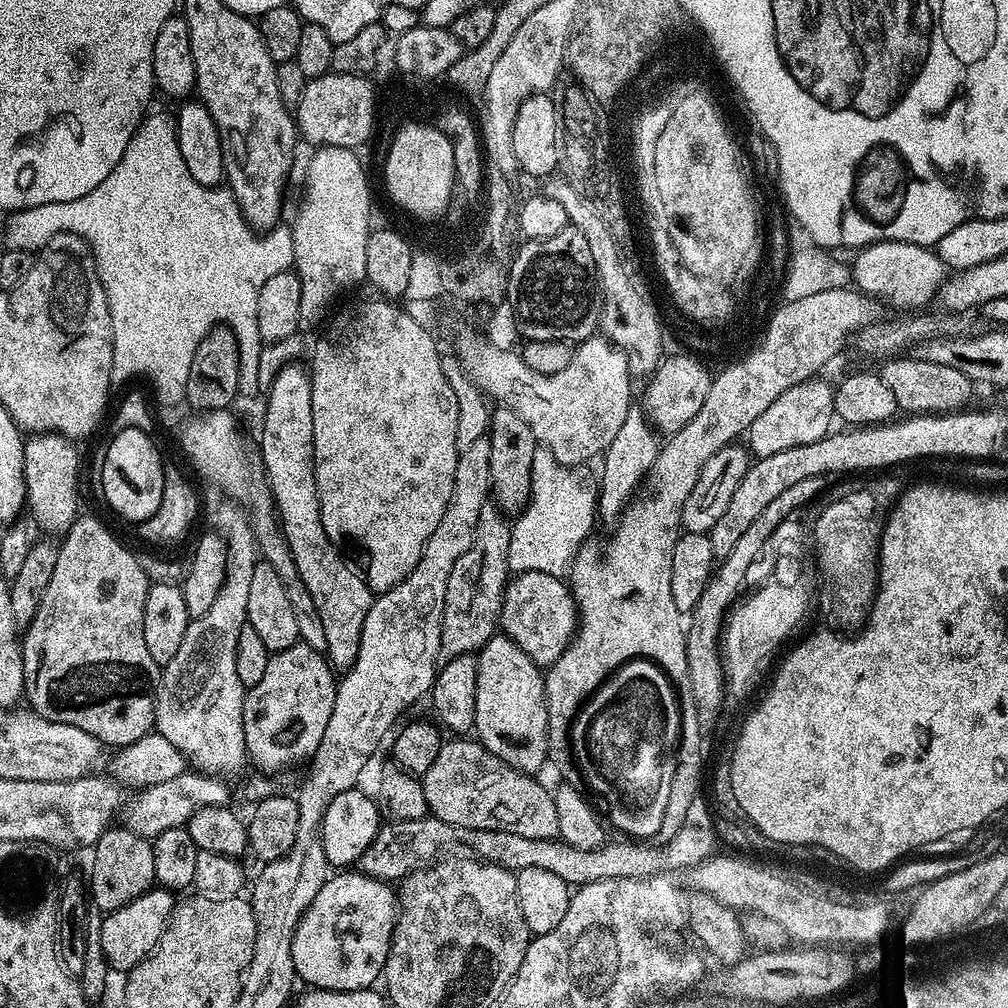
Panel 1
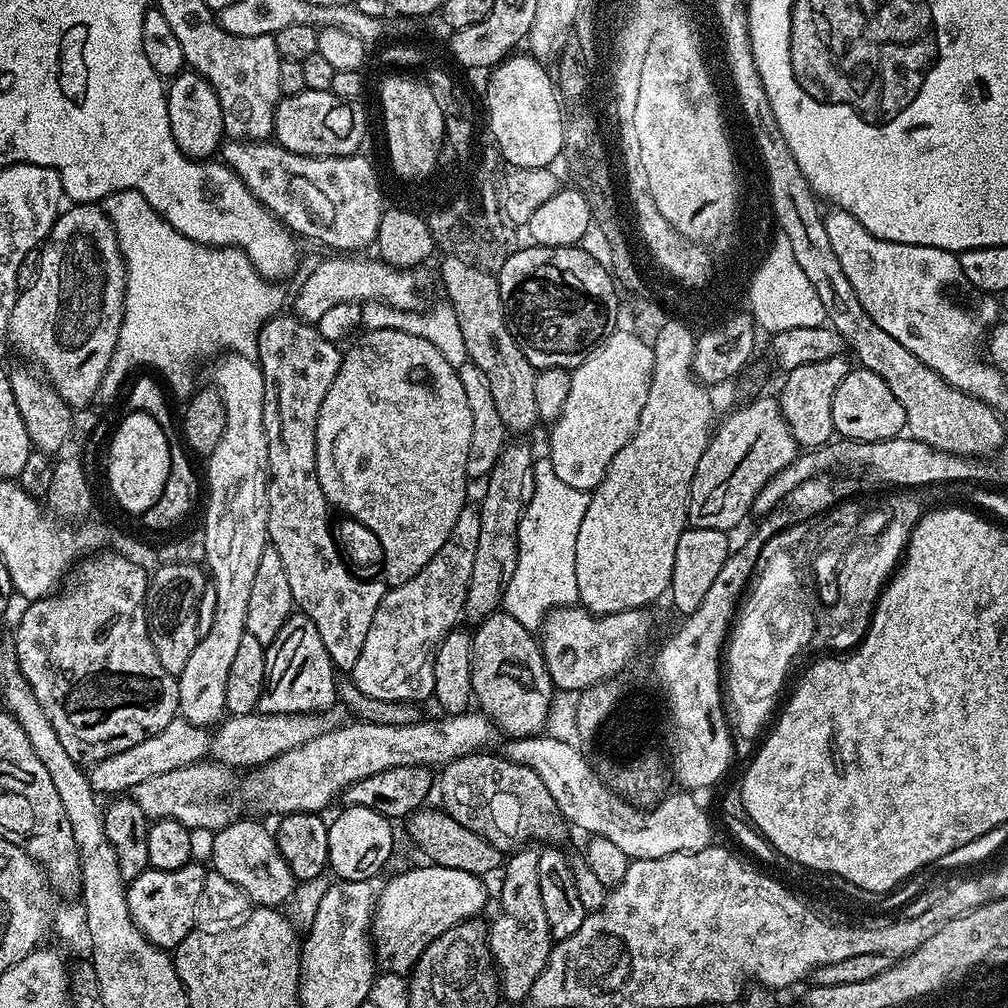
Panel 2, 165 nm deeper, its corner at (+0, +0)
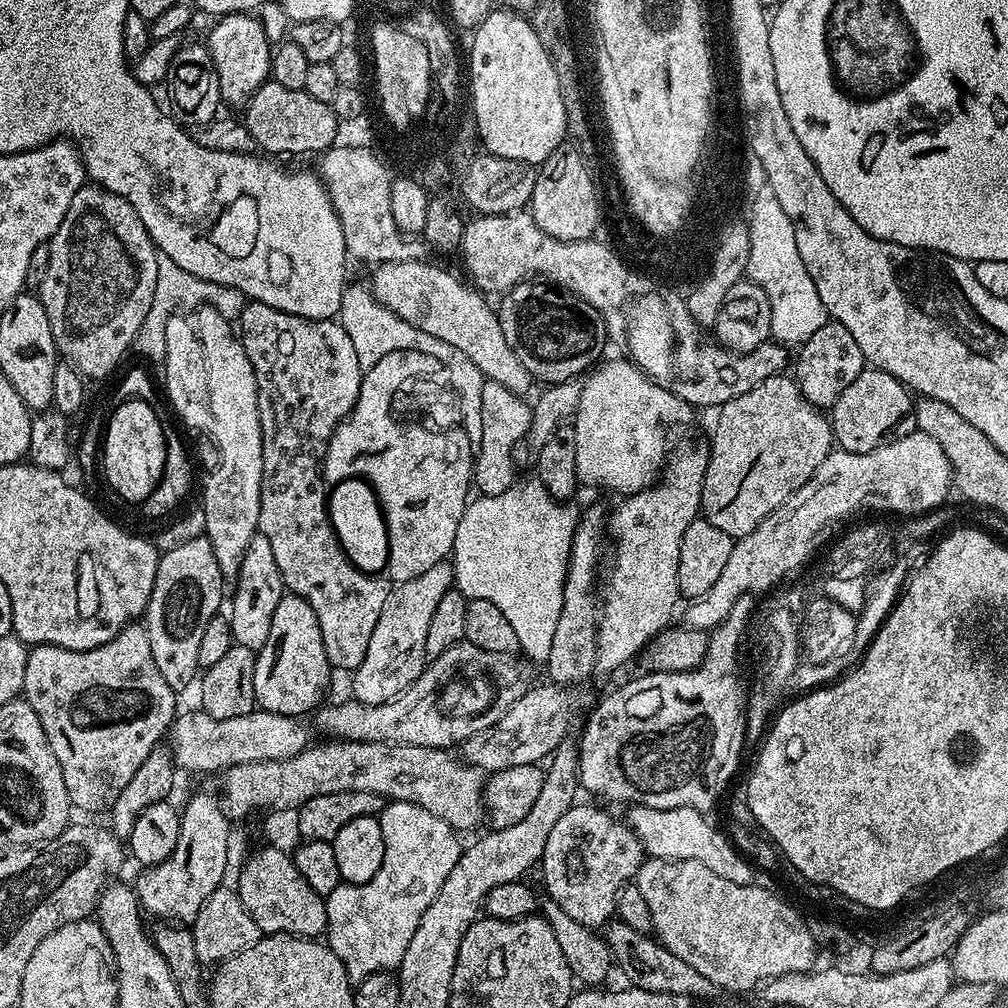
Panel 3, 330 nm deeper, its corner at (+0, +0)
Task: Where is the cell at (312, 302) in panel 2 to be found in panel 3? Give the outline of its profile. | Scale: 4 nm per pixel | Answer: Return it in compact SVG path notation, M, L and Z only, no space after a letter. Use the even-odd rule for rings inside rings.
M427 259L416 261L386 261L377 264L370 283L370 291L377 302L386 306L398 318L410 322L422 334L430 334L462 350L474 366L478 366L485 380L493 380L511 392L527 393L534 378L522 366L518 354L510 350L502 334L497 309L487 304L479 291L473 290L465 281L451 276L444 268L428 264Z

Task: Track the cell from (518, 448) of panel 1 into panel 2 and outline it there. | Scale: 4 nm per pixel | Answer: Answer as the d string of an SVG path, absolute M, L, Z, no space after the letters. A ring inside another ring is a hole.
M448 254L440 264L440 280L444 283L447 303L452 305L462 326L462 339L466 341L468 359L486 374L494 406L502 417L505 429L512 432L528 432L538 424L538 406L534 406L534 382L537 369L522 354L518 342L508 328L504 303L500 297L500 281L491 271L472 265L462 258Z

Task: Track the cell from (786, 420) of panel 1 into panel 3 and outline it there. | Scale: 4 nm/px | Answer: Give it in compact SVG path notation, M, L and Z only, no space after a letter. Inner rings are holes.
M829 319L827 324L822 326L799 349L800 361L796 364L794 379L800 385L800 392L811 404L821 410L830 410L838 402L842 390L858 378L858 374L864 371L866 361L862 350L858 350L858 342L846 326L842 326L837 320Z

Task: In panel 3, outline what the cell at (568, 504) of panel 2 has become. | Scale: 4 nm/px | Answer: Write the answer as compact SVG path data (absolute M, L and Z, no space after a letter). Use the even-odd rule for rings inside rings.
M535 478L522 480L513 483L512 487L507 488L502 494L497 496L477 495L469 503L462 514L462 522L458 522L458 534L454 534L454 546L452 547L450 563L452 565L455 591L462 593L469 600L494 602L494 606L498 606L498 610L502 610L502 615L505 616L506 622L510 622L511 628L514 629L514 634L518 637L523 655L526 654L527 656L525 657L531 661L537 662L536 660L540 660L540 662L544 662L548 659L551 639L554 638L554 630L558 627L558 614L562 614L562 598L564 597L564 583L566 582L566 570L568 569L568 559L570 558L570 546L574 542L576 523L580 521L581 509L579 507L575 508L575 503L555 500L546 490L546 486L542 486L540 480Z

